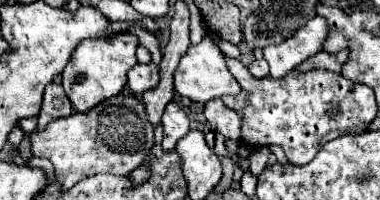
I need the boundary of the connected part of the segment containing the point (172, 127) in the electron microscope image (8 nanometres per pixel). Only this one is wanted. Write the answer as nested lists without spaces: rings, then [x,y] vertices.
[[[173,99],[165,107],[161,123],[163,123],[163,151],[171,153],[175,151],[175,143],[189,133],[189,117]]]

